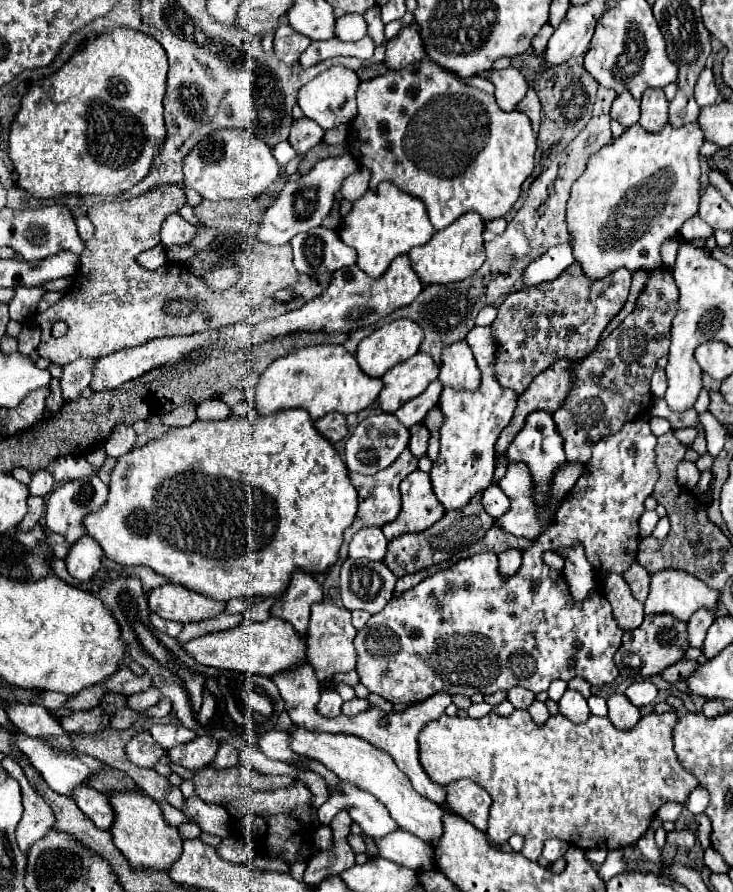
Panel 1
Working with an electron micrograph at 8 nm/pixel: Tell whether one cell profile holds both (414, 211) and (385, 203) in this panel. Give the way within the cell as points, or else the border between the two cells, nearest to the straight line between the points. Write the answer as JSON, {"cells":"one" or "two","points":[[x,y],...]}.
{"cells":"one","points":[[401,205]]}

